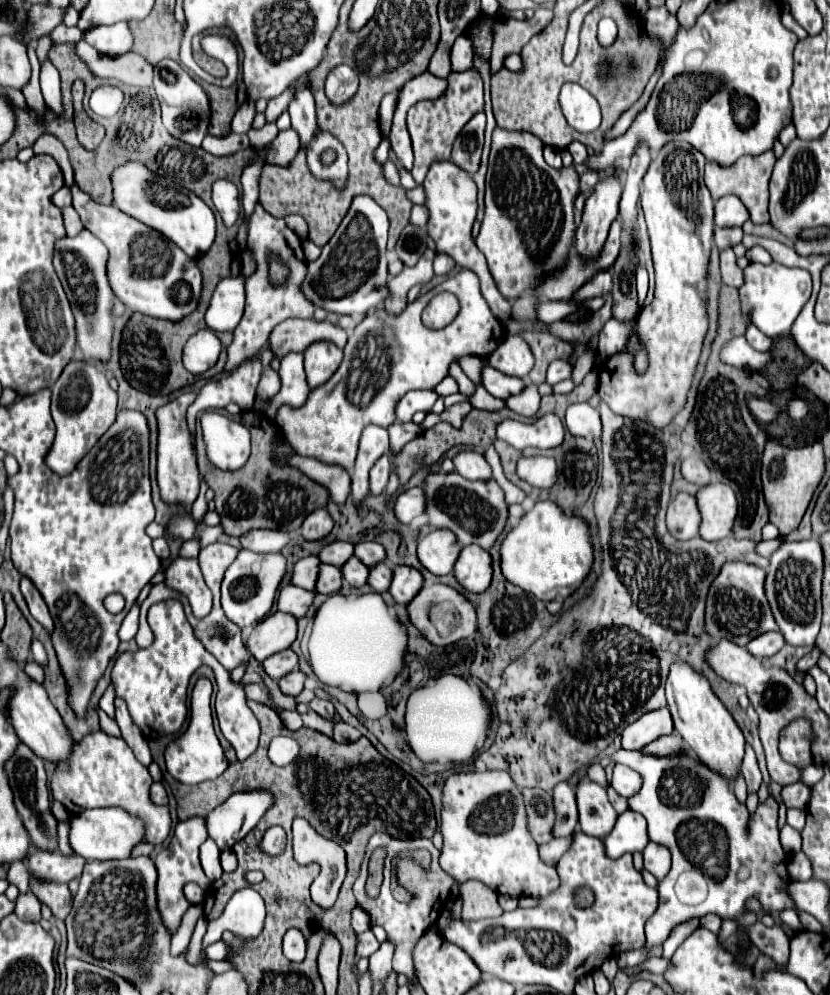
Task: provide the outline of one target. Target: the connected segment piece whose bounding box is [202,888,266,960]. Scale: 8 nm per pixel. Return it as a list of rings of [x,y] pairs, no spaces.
[[[252,888],[238,890],[222,916],[208,921],[207,931],[202,940],[202,960],[206,960],[204,950],[211,944],[221,940],[225,931],[236,932],[242,938],[256,938],[264,924],[264,900]]]

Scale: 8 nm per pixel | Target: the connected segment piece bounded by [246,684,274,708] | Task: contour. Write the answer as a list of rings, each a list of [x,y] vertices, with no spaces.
[[[248,684],[248,686],[246,686],[246,696],[248,696],[250,700],[262,702],[262,704],[266,704],[266,706],[272,706],[272,708],[274,708],[274,704],[270,702],[270,698],[268,698],[266,690],[264,690],[262,686],[258,686],[258,684]]]

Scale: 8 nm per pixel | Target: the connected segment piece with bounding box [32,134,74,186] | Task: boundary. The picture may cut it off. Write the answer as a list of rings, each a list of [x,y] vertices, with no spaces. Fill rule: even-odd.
[[[42,134],[34,145],[32,146],[33,151],[36,154],[48,154],[54,156],[54,160],[62,166],[62,168],[70,168],[70,172],[66,172],[66,186],[70,186],[74,174],[72,174],[72,166],[68,162],[68,154],[66,154],[66,148],[60,140],[56,140],[56,136],[52,134]]]

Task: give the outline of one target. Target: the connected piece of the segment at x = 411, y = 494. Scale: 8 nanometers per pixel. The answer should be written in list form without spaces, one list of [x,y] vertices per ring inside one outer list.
[[[410,488],[402,494],[398,494],[396,502],[394,502],[394,512],[396,518],[404,524],[410,524],[414,518],[424,514],[424,506],[426,506],[426,494],[422,488]]]

